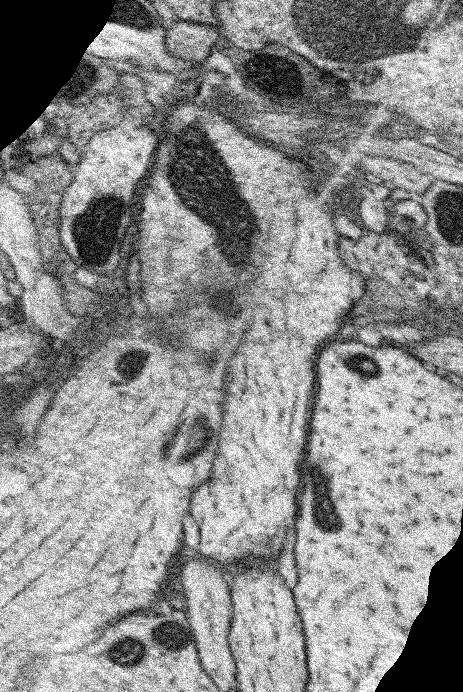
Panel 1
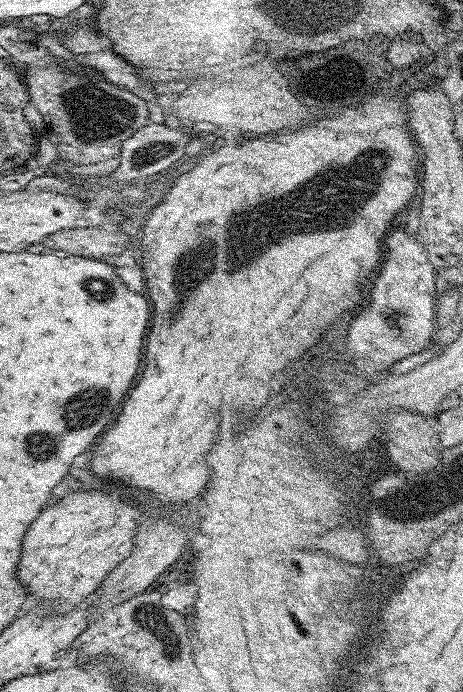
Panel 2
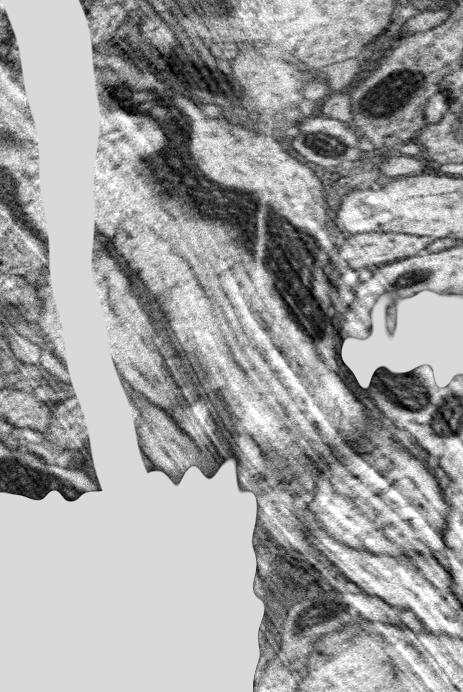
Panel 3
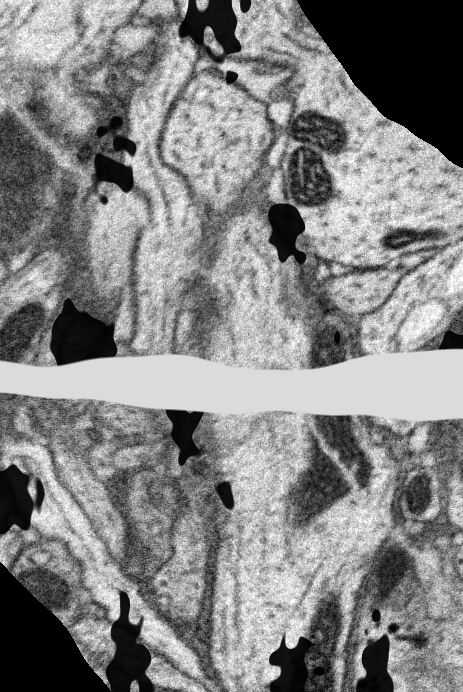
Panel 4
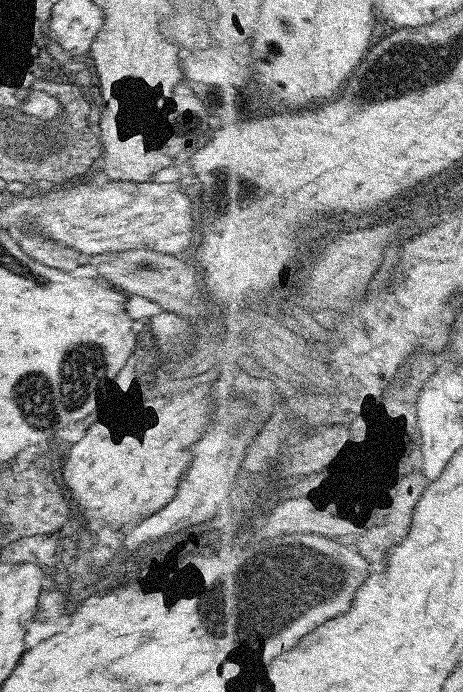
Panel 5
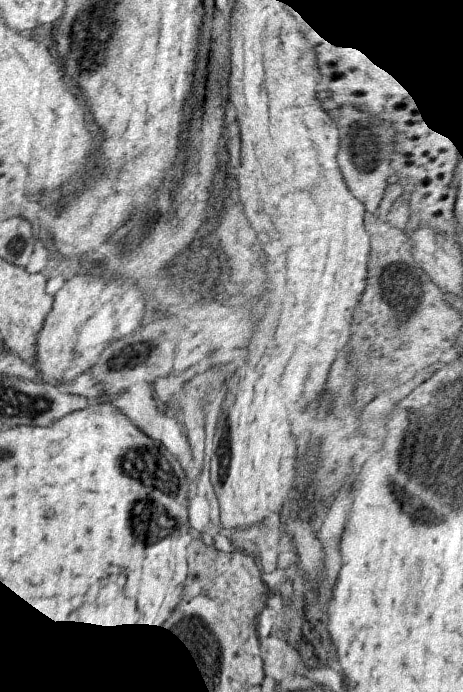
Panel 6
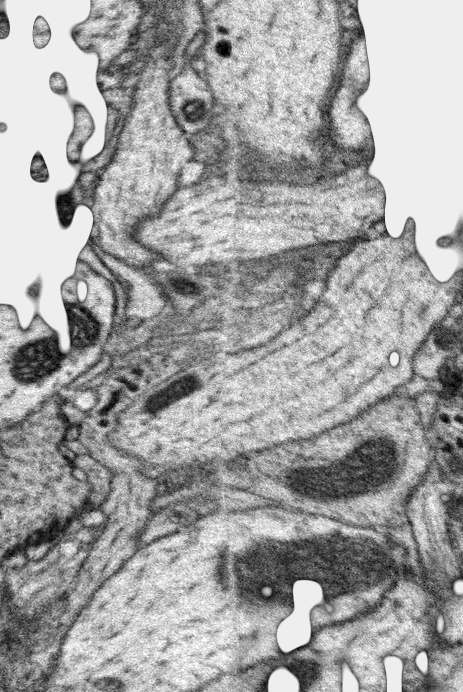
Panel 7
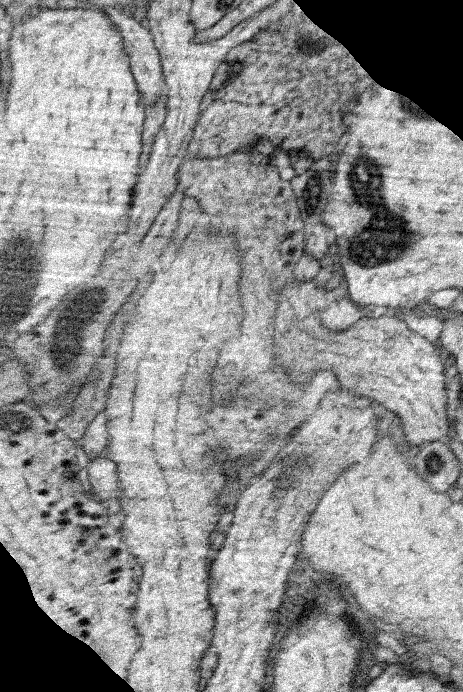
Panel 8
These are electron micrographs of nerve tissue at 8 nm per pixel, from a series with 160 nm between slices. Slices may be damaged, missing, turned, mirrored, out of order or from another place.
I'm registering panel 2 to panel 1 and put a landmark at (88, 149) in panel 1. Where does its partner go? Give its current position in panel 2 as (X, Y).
(451, 252)

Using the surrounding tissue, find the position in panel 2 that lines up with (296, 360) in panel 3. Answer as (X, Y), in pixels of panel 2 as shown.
(186, 359)

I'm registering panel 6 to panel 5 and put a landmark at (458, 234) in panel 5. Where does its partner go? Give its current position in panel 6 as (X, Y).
(269, 94)

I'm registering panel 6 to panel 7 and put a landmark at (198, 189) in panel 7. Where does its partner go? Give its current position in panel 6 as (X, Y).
(75, 278)

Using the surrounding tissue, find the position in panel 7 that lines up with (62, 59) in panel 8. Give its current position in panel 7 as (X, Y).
(137, 659)

